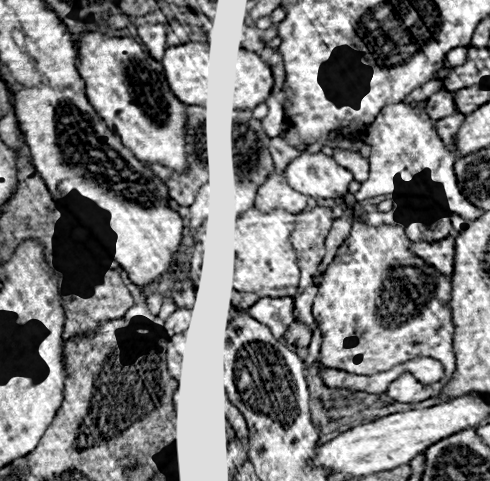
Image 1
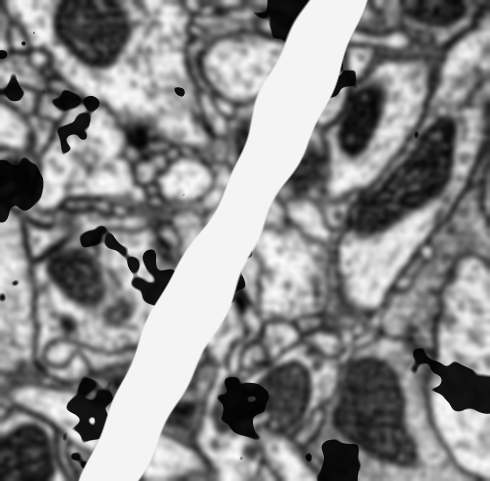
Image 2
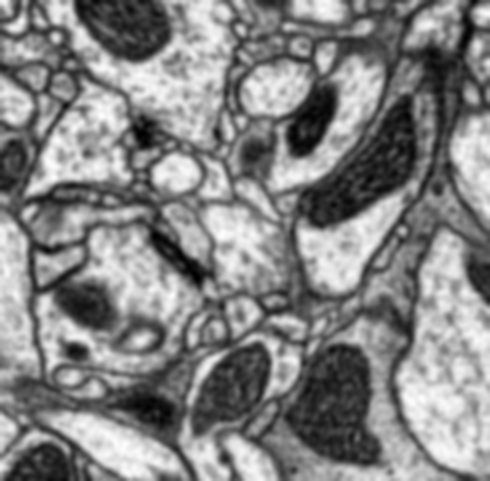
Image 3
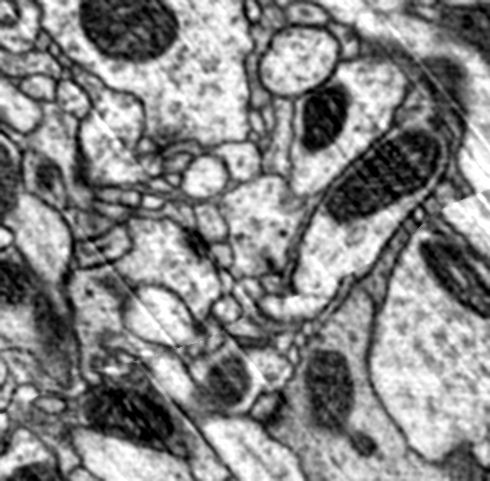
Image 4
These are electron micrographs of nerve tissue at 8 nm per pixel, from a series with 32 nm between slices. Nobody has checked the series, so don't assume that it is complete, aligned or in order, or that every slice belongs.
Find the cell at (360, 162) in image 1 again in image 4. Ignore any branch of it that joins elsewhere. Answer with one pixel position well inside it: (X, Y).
(177, 165)

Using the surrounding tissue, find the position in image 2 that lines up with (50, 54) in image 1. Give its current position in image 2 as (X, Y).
(464, 72)

